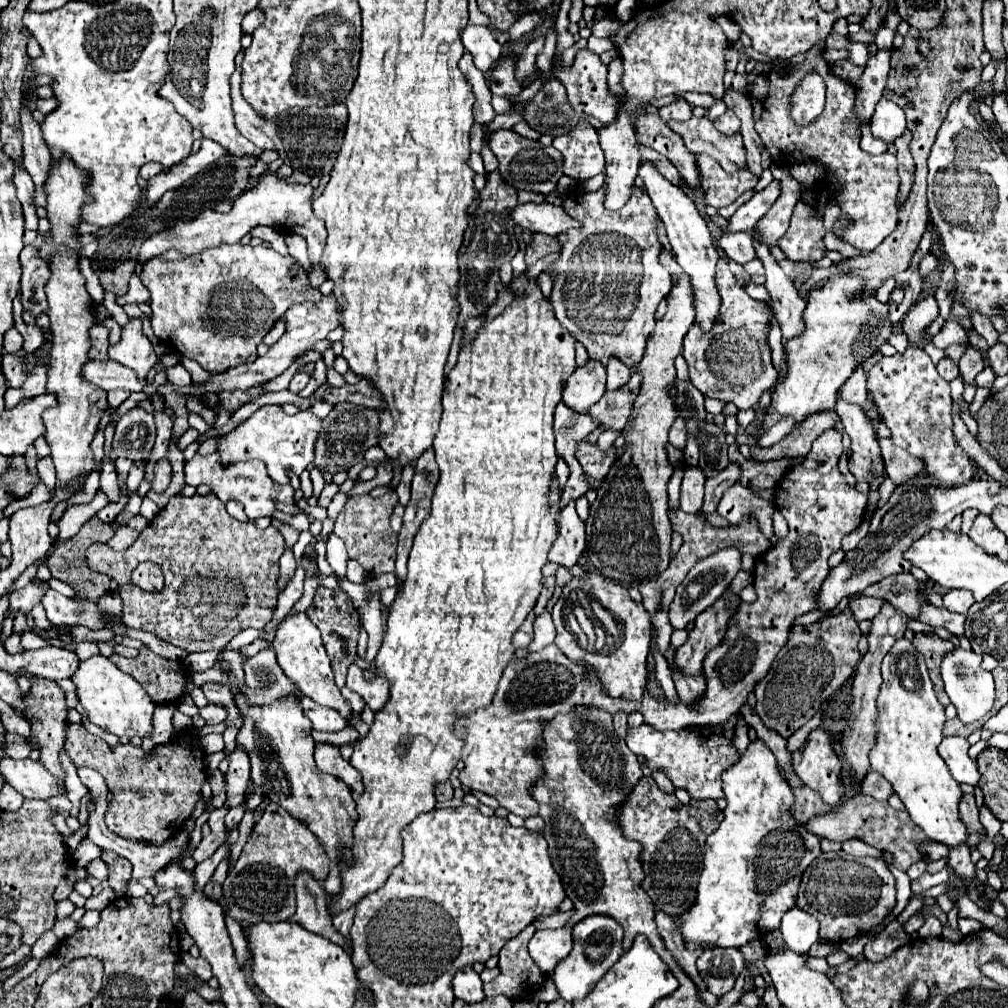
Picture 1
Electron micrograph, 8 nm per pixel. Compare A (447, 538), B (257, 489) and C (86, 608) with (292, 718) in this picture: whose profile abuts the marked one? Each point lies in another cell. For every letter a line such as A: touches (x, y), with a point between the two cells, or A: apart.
A: touches (356, 819)
B: apart
C: apart

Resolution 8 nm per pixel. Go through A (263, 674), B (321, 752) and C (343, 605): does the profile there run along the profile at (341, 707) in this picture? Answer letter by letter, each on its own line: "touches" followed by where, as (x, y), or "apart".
A: touches (278, 663)
B: apart
C: touches (324, 648)

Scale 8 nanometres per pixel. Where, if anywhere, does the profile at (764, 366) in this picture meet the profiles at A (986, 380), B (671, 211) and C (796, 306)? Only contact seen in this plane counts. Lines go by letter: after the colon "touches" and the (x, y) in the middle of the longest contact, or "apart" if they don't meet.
A: apart
B: touches (715, 318)
C: touches (772, 308)

